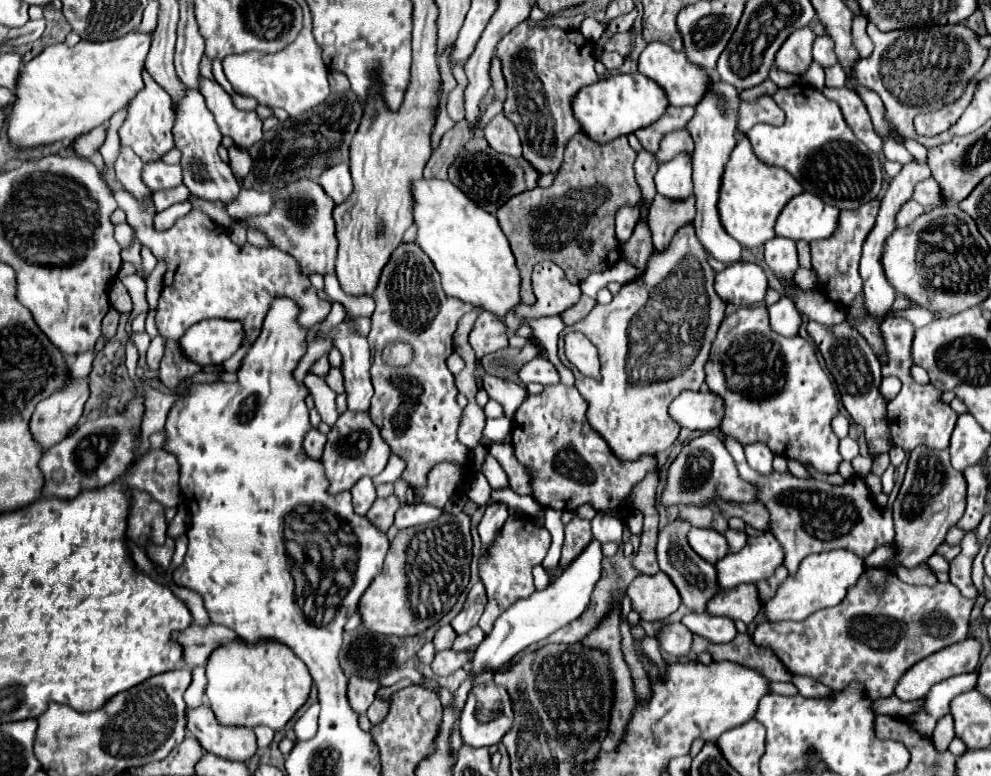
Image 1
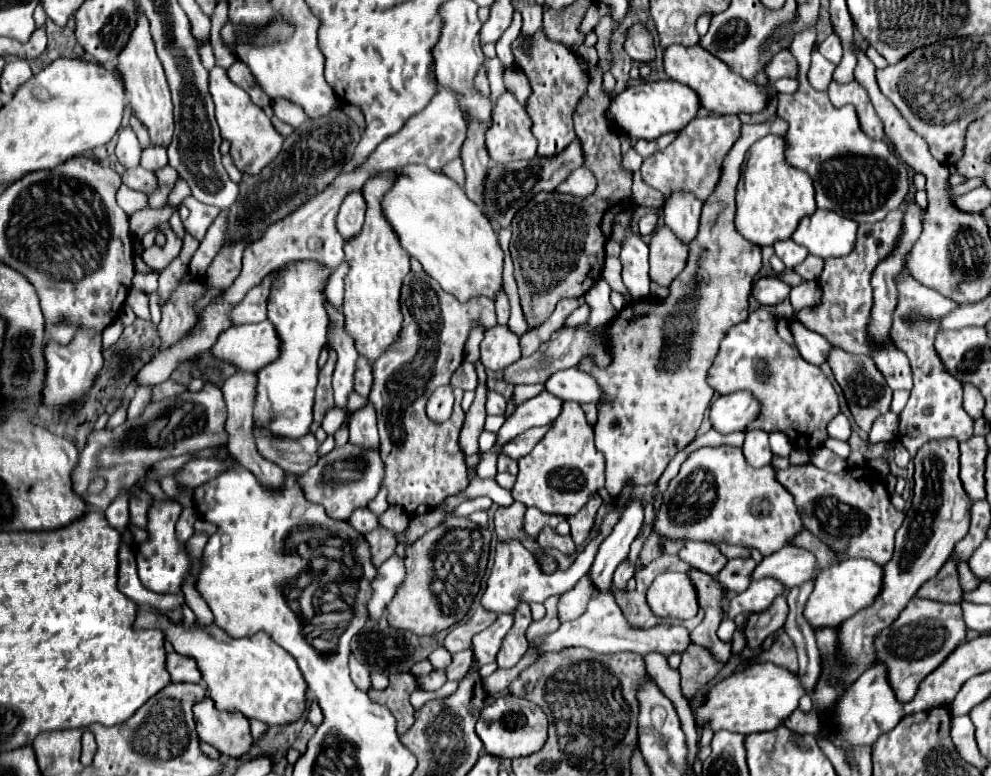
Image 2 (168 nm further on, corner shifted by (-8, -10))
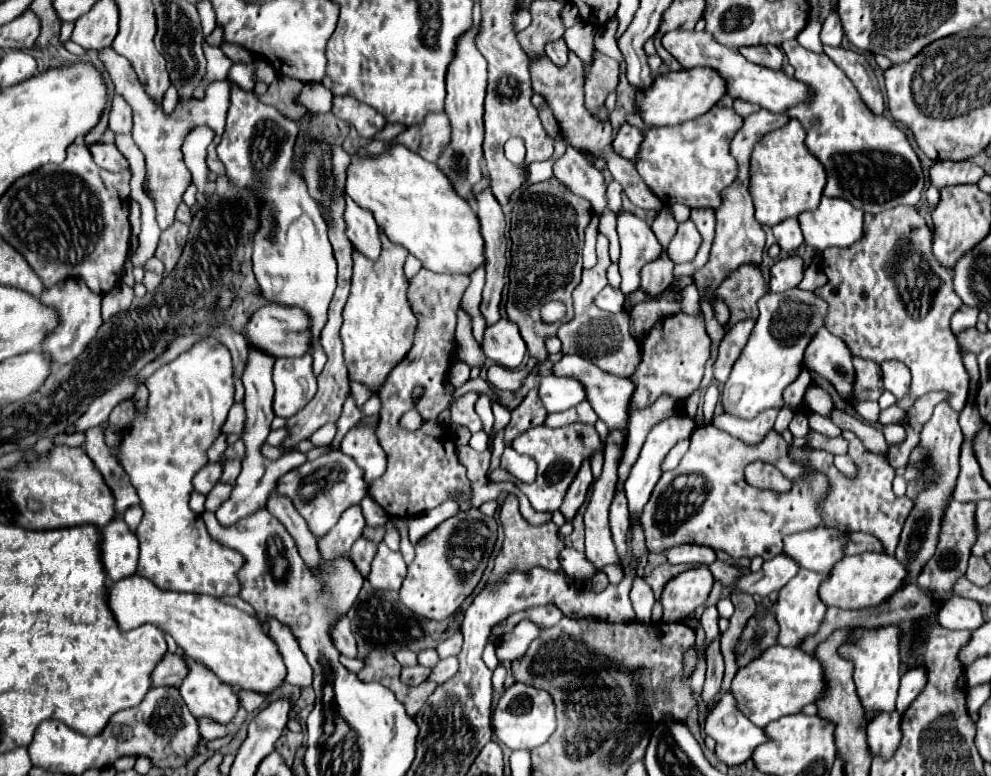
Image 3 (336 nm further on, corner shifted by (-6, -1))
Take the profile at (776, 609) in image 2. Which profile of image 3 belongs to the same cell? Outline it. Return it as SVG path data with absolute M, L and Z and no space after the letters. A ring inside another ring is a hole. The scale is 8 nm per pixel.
M767 615L765 619L751 619L749 627L743 629L737 645L735 645L735 659L739 667L749 665L749 661L761 657L765 649L777 645L777 633L779 625L773 619L773 615Z

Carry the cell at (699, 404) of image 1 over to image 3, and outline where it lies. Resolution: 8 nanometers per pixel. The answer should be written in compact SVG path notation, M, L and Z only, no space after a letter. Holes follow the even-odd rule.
M789 289L785 293L767 293L761 297L755 329L721 393L725 411L737 413L741 409L743 419L753 419L765 409L783 409L783 389L799 377L805 347L823 327L825 313L825 301L813 291Z

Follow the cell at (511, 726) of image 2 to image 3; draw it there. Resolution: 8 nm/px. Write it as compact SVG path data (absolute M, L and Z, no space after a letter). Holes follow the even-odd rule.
M515 683L509 689L505 689L493 713L495 735L509 749L535 749L543 745L555 731L555 725L557 719L553 697L549 697L549 693L545 693L543 689L535 689L525 683Z

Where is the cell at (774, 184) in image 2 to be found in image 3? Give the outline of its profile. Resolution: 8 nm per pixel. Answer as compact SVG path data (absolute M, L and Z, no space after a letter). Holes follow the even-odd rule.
M791 119L785 127L767 133L751 155L749 191L755 203L755 219L761 225L773 227L787 217L797 217L803 211L815 209L821 201L825 181L825 167L805 145L803 125L797 119Z

